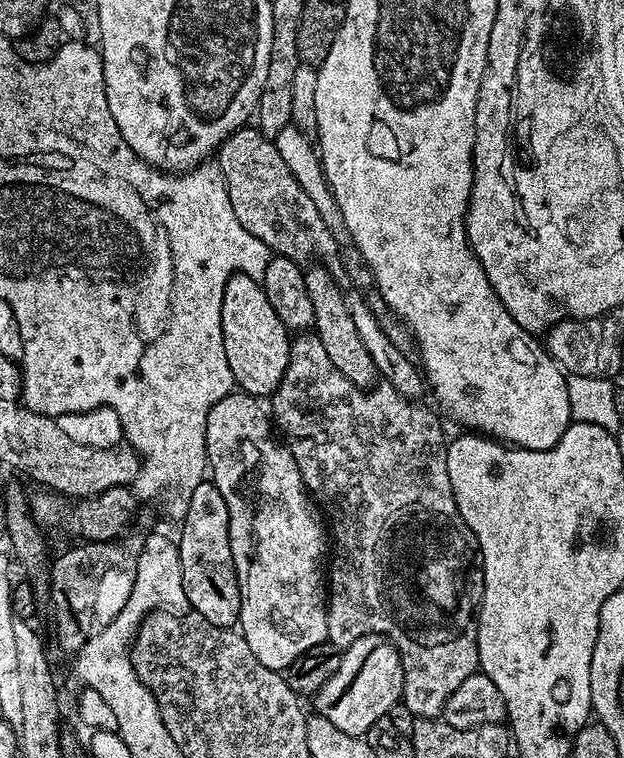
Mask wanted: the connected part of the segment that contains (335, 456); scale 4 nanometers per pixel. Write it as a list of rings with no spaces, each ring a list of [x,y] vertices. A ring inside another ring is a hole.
[[[300,334],[292,340],[292,349],[290,350],[290,358],[288,359],[288,365],[286,366],[286,374],[282,378],[282,382],[278,386],[278,390],[270,398],[270,416],[274,421],[275,427],[280,428],[284,431],[283,439],[287,441],[286,447],[289,452],[292,453],[294,459],[296,459],[296,465],[298,470],[302,474],[304,479],[304,487],[308,489],[309,493],[317,501],[318,499],[324,503],[324,508],[328,511],[327,523],[330,525],[330,540],[338,551],[344,555],[344,560],[348,564],[336,564],[331,565],[330,568],[330,595],[327,597],[326,603],[328,606],[328,639],[327,643],[334,645],[336,648],[341,650],[350,647],[354,642],[358,642],[358,638],[363,636],[369,636],[370,634],[378,634],[387,638],[391,644],[396,647],[398,654],[402,658],[402,670],[404,671],[404,695],[402,702],[407,706],[408,709],[418,718],[436,718],[443,713],[446,702],[450,698],[450,694],[454,694],[454,690],[458,690],[458,686],[462,686],[462,682],[466,682],[466,678],[470,678],[478,671],[480,667],[480,655],[478,654],[478,630],[476,629],[476,618],[478,615],[478,609],[480,607],[480,595],[484,593],[484,569],[481,561],[478,559],[478,549],[476,541],[472,535],[472,532],[466,526],[466,522],[462,518],[462,514],[458,510],[458,506],[454,502],[454,494],[452,493],[452,487],[450,486],[450,474],[446,474],[446,439],[444,440],[444,432],[440,429],[440,424],[436,421],[436,416],[432,412],[427,412],[424,408],[419,408],[419,403],[413,402],[406,399],[402,394],[398,394],[398,390],[394,390],[394,386],[390,386],[387,382],[377,383],[375,386],[365,390],[359,388],[354,382],[350,382],[350,378],[346,378],[346,374],[342,374],[338,370],[338,366],[334,366],[334,362],[330,362],[330,357],[326,354],[326,349],[322,347],[322,342],[314,334]]]

